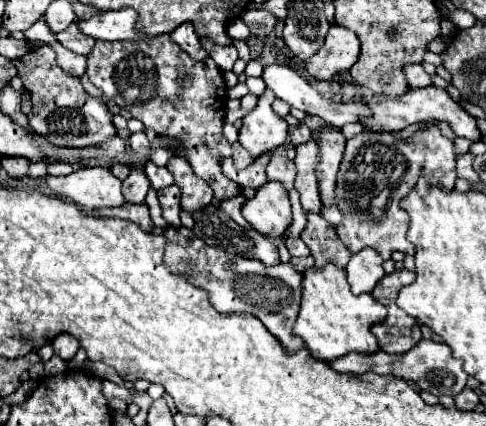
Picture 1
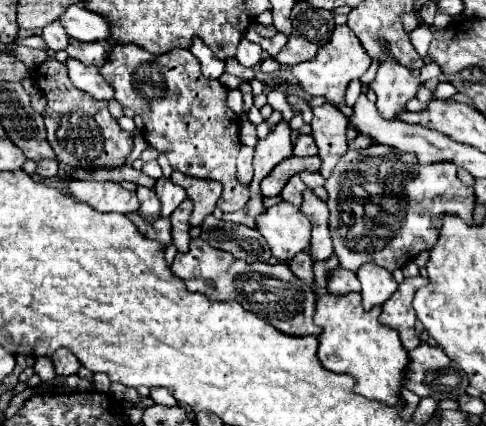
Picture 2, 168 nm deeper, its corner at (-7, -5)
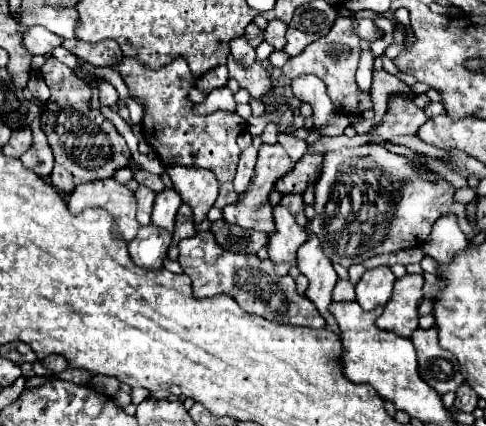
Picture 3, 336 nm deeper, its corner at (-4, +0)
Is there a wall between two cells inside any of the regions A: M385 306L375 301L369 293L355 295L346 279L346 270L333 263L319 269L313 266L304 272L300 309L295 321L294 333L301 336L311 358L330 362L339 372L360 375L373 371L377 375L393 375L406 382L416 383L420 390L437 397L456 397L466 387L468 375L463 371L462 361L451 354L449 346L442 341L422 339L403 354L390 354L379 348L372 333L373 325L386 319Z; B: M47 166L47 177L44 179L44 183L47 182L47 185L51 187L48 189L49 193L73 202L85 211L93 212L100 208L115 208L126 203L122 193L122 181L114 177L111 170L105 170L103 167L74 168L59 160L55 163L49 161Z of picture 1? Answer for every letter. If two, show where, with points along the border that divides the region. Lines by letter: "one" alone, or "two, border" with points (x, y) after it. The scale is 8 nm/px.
A: two, border (380, 350), (372, 354), (351, 351), (330, 362)
B: two, border (76, 168), (62, 176), (47, 176)

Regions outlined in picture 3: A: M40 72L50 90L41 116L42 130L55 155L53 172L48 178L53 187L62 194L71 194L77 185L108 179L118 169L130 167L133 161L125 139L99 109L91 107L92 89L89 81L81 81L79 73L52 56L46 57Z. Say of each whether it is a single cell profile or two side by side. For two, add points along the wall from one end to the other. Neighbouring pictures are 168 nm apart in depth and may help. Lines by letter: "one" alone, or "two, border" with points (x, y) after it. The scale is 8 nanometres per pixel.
A: one

